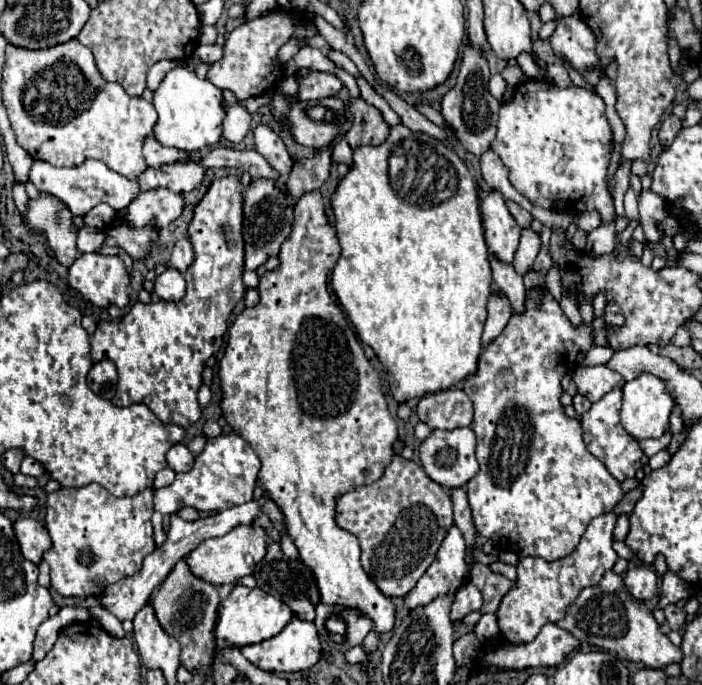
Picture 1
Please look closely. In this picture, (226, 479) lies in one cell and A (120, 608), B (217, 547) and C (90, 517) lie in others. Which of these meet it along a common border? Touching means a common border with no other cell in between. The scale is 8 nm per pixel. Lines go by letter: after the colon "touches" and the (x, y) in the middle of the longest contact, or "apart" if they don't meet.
A: touches (234, 505)
B: apart
C: touches (152, 499)

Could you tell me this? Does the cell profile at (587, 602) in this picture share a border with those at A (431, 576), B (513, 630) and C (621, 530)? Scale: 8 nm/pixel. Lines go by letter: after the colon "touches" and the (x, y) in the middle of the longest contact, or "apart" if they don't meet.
A: apart
B: touches (580, 592)
C: apart

